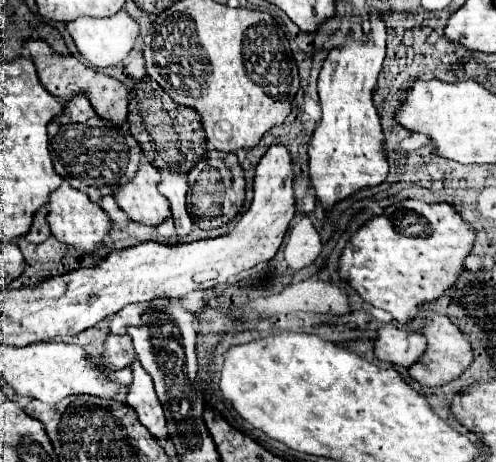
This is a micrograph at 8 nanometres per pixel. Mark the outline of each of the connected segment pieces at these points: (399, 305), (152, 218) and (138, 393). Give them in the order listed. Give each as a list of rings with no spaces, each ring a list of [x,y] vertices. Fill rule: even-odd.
[[[405,200],[393,208],[391,216],[373,216],[349,238],[337,274],[365,302],[391,312],[397,322],[405,324],[415,318],[425,300],[439,298],[447,286],[455,284],[473,240],[473,228],[461,220],[451,204]]]
[[[141,162],[133,180],[115,190],[115,202],[135,222],[157,226],[169,216],[167,198],[157,190],[159,172],[149,162]]]
[[[135,360],[131,366],[133,372],[133,382],[129,384],[129,394],[127,394],[127,404],[137,412],[141,424],[155,436],[155,438],[165,438],[165,414],[163,408],[157,400],[153,380],[151,376],[143,370],[143,366]]]

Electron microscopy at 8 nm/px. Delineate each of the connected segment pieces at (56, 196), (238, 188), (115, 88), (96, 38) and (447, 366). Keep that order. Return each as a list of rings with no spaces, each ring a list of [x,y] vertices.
[[[63,178],[63,184],[57,190],[53,190],[49,196],[47,222],[51,226],[53,236],[75,250],[81,250],[81,256],[95,252],[103,244],[103,236],[111,228],[109,214],[103,208],[99,208],[95,202],[91,202],[85,192],[73,188],[65,178]]]
[[[207,150],[205,156],[189,170],[189,192],[187,192],[187,210],[191,218],[203,230],[213,230],[237,216],[245,202],[245,178],[243,168],[237,162],[237,156],[231,152]]]
[[[35,42],[37,48],[31,52],[31,58],[35,62],[37,68],[37,76],[41,80],[41,84],[57,98],[61,100],[69,100],[73,94],[85,94],[91,102],[91,106],[95,108],[95,112],[105,118],[111,120],[115,124],[123,124],[127,118],[127,104],[129,104],[129,88],[125,84],[121,84],[119,80],[95,72],[93,68],[87,68],[85,64],[81,64],[75,56],[61,56],[57,52],[53,52],[45,42]]]
[[[121,10],[109,18],[77,18],[73,22],[67,22],[67,32],[71,34],[77,50],[89,64],[93,64],[95,68],[105,68],[117,66],[129,54],[135,44],[139,26],[125,10]]]
[[[423,308],[423,310],[425,310],[425,326],[421,330],[427,340],[427,348],[425,348],[423,356],[413,366],[407,368],[407,372],[413,380],[417,380],[423,386],[441,386],[449,380],[455,380],[471,364],[473,352],[471,352],[471,344],[463,338],[459,328],[455,324],[451,324],[451,320],[447,316],[443,316],[435,310],[429,310],[429,308]]]

